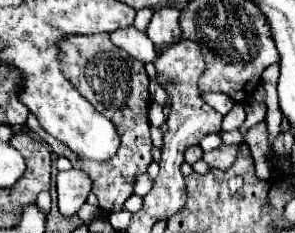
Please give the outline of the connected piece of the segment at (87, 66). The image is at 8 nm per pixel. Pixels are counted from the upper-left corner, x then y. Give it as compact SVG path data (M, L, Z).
M90 33L90 35L66 35L62 41L58 41L58 59L62 65L62 75L76 87L76 91L94 105L96 111L100 111L104 117L108 117L120 135L120 149L118 155L114 155L108 161L90 161L90 159L78 159L76 153L62 147L56 151L56 145L52 141L46 141L52 151L58 157L66 157L74 167L80 167L86 171L86 175L92 179L92 193L100 201L100 209L106 213L122 211L124 201L132 195L134 175L144 173L146 167L152 163L152 139L150 139L150 121L148 121L148 105L150 105L150 93L148 93L148 75L144 69L144 63L138 59L132 59L124 49L116 47L110 41L108 33Z

